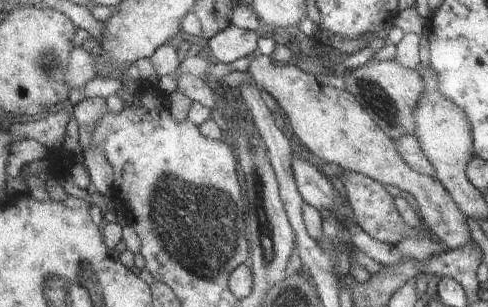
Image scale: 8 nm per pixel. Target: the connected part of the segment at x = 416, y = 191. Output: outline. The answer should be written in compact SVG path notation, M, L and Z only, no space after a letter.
M256 53L250 59L246 72L249 73L249 77L255 82L255 85L260 85L276 101L279 111L285 113L288 118L293 135L314 158L323 159L325 163L330 165L365 175L383 185L394 185L402 194L410 193L419 207L418 217L427 225L431 233L442 240L450 250L454 250L466 242L472 242L469 220L464 217L463 213L460 213L442 184L435 178L412 171L399 157L393 141L388 139L386 134L368 117L368 114L350 93L318 84L314 76L300 71L291 62L283 64L281 67L275 67L268 56L263 56L260 53Z

